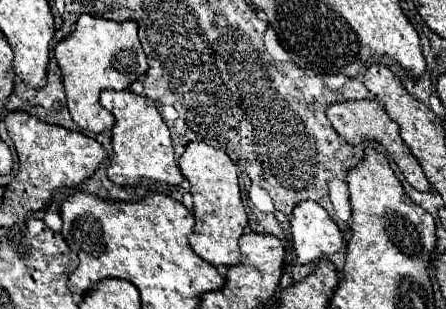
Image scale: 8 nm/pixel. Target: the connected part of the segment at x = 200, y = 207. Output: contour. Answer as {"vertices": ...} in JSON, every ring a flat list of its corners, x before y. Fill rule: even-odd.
{"vertices":[[192,142,186,146,186,152,182,154,178,166,190,182,190,194,194,198,196,226,190,234,192,250,212,266,236,266,240,262,238,240,248,226,248,214,240,196,236,164,224,150,218,150,204,142]]}

